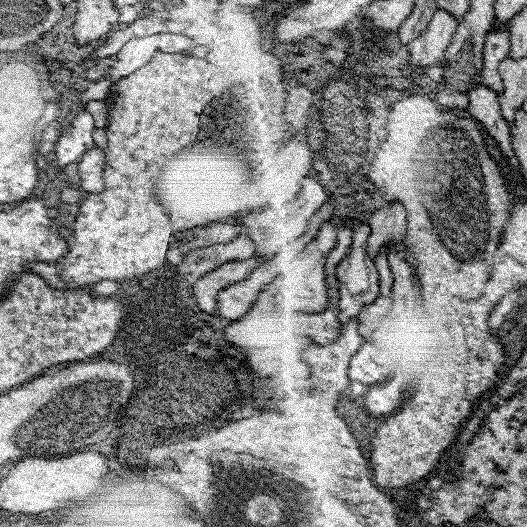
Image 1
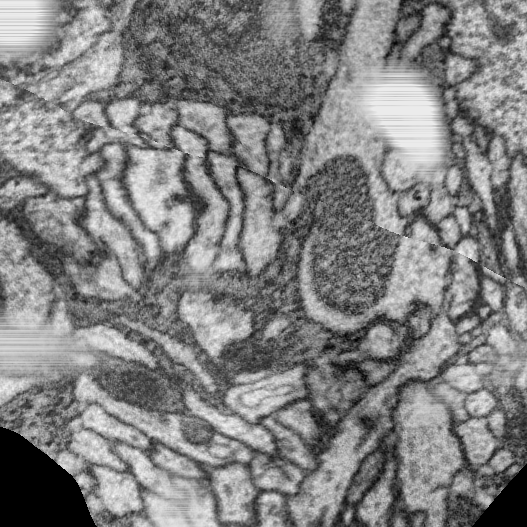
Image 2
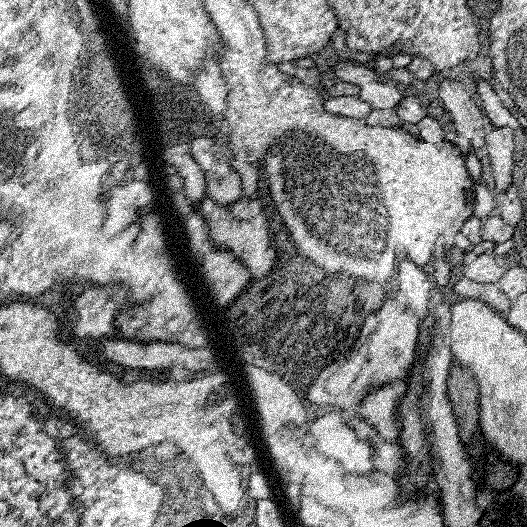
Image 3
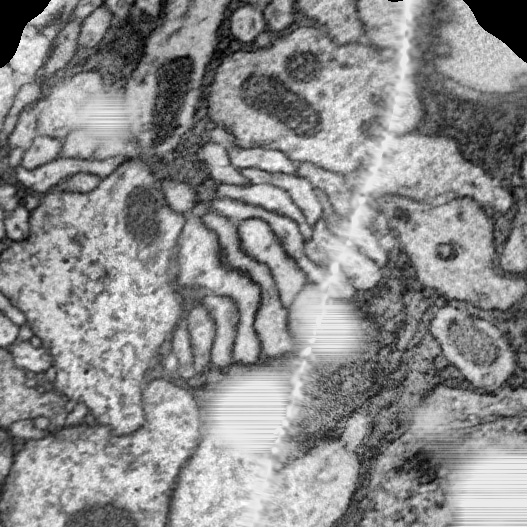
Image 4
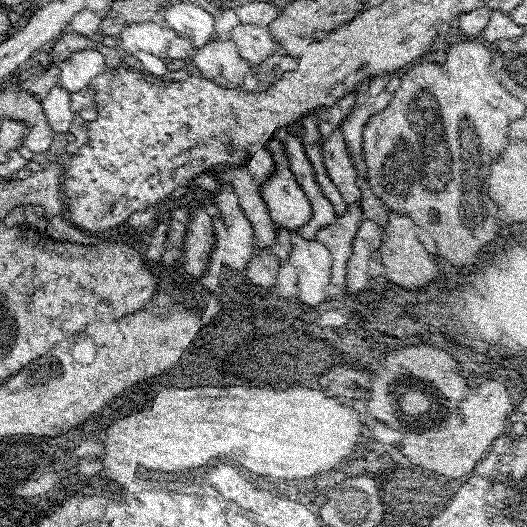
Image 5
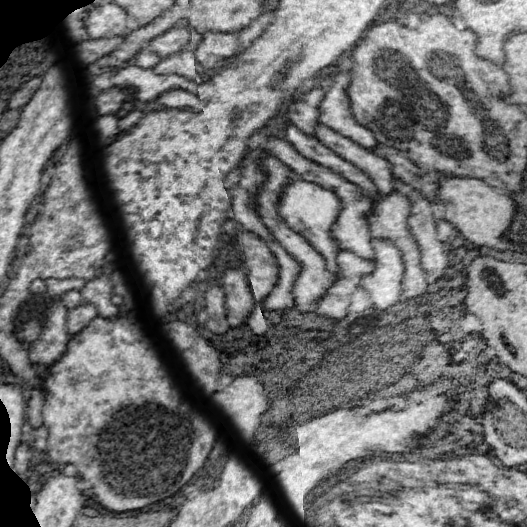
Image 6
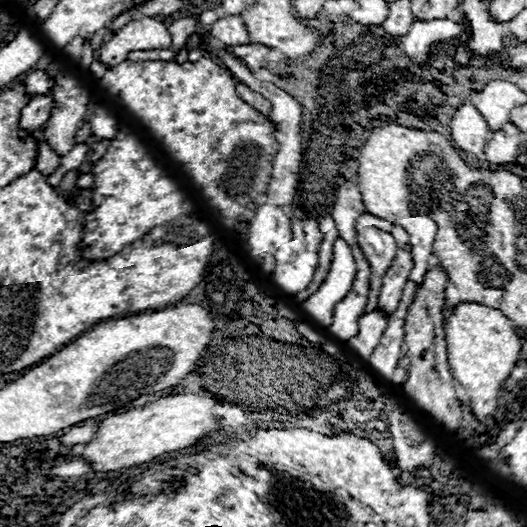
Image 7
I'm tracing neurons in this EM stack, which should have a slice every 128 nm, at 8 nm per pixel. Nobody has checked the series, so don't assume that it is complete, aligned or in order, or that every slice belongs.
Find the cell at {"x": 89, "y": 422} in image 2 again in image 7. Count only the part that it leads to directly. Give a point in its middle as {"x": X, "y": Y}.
{"x": 470, "y": 131}

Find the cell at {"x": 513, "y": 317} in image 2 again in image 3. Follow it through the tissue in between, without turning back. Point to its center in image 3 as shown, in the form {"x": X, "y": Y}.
{"x": 510, "y": 211}

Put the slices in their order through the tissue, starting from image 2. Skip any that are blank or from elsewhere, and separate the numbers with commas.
2, 3, 1, 7, 4, 6, 5

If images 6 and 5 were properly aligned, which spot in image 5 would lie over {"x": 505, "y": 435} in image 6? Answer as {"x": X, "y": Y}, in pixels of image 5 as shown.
{"x": 342, "y": 492}

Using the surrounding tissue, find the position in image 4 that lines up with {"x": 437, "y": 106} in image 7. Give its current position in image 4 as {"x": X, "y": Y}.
{"x": 220, "y": 44}

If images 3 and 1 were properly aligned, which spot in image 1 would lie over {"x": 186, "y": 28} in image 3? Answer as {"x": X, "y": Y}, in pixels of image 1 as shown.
{"x": 25, "y": 328}

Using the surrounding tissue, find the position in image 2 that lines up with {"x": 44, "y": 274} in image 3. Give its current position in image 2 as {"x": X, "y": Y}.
{"x": 22, "y": 148}

